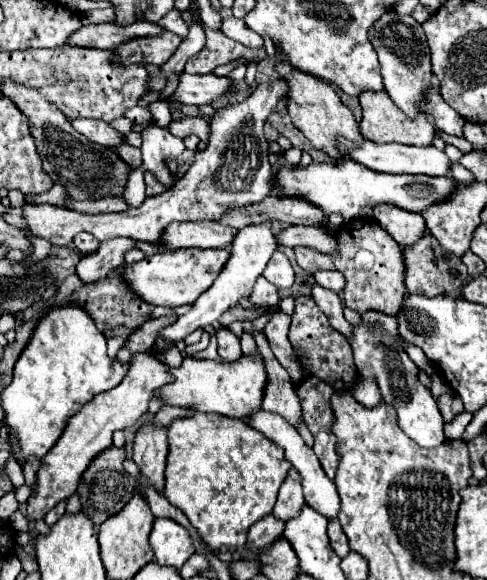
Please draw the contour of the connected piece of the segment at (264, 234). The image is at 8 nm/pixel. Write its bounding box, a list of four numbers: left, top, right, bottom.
[158,222,276,344]

